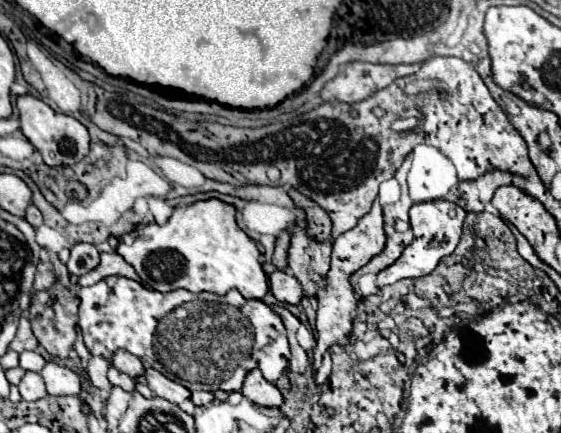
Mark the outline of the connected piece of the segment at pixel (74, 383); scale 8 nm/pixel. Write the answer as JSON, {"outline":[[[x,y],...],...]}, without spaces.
{"outline":[[[47,362],[41,370],[41,376],[45,380],[47,394],[51,394],[51,396],[79,394],[79,390],[81,390],[79,376],[73,370],[65,368],[65,366],[59,366],[55,362]]]}

